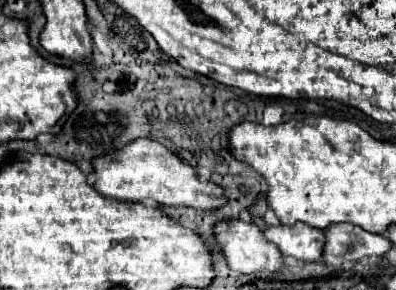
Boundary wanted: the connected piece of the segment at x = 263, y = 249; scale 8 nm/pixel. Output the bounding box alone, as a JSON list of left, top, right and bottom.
[214,219,282,273]

